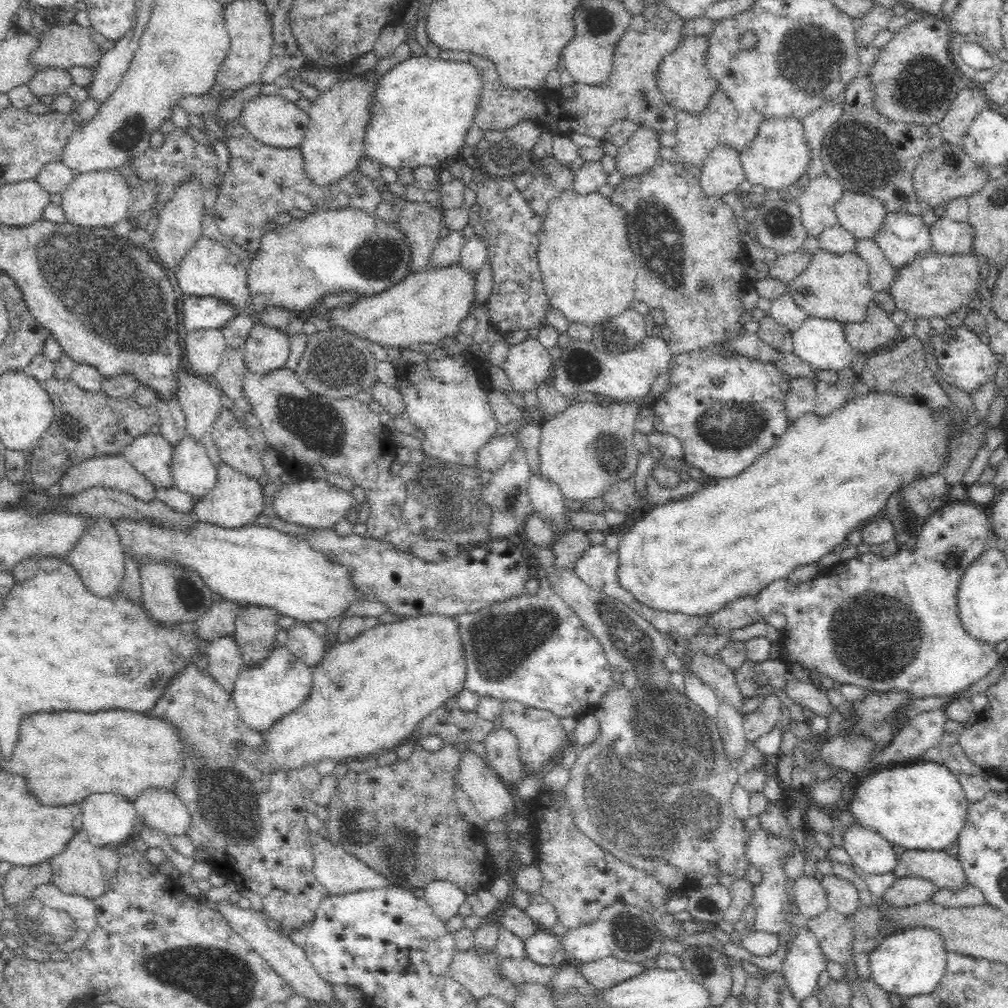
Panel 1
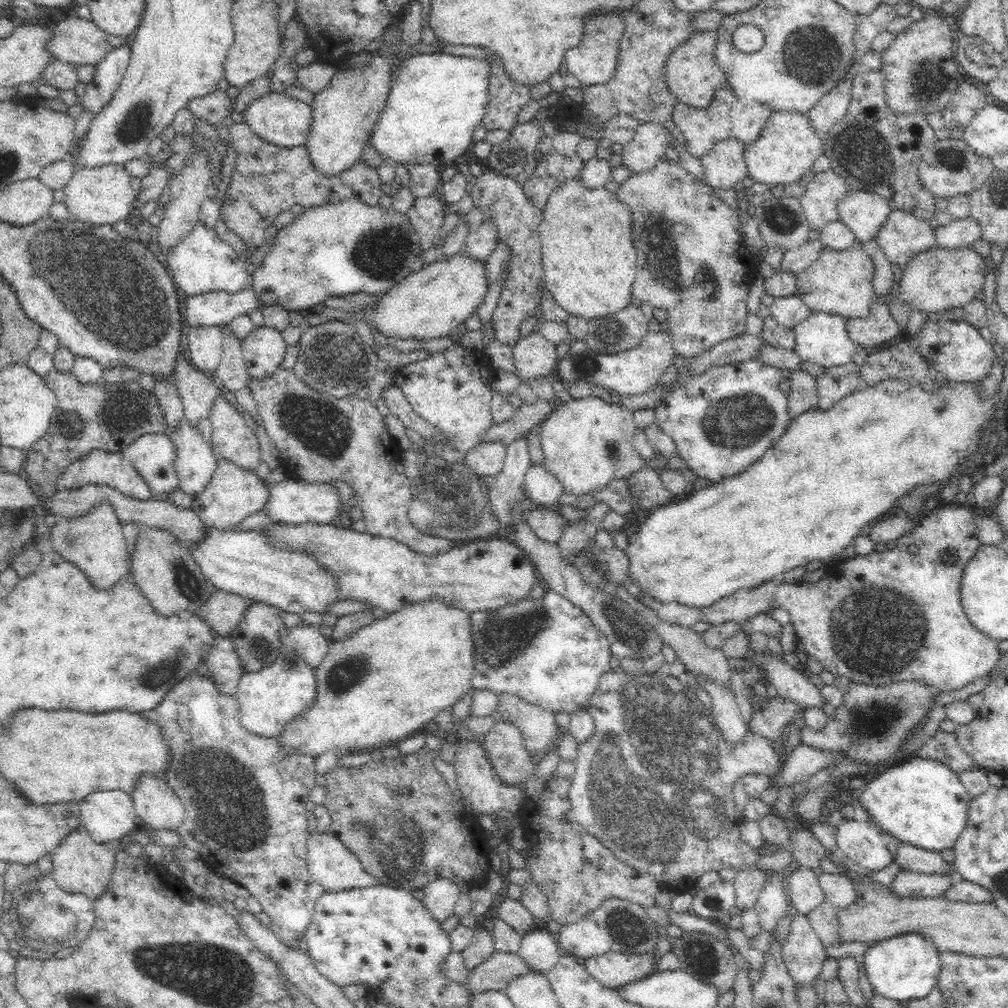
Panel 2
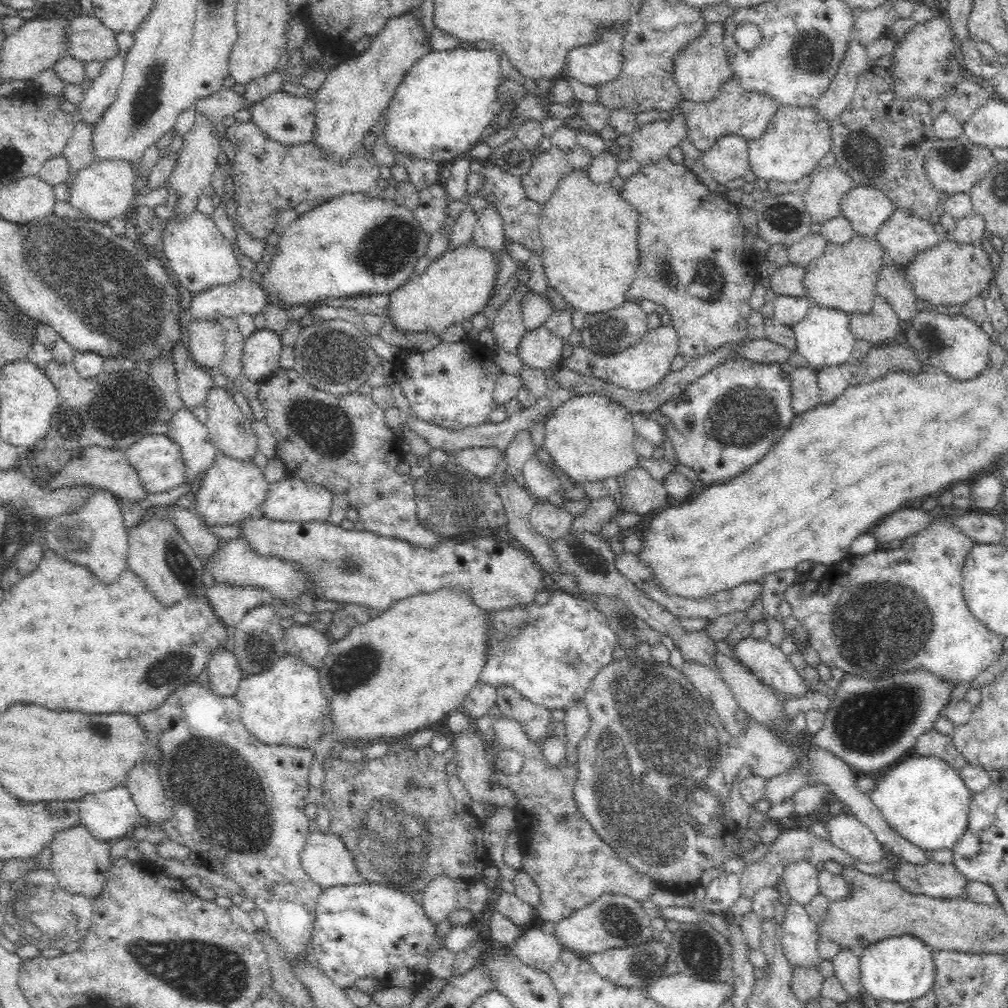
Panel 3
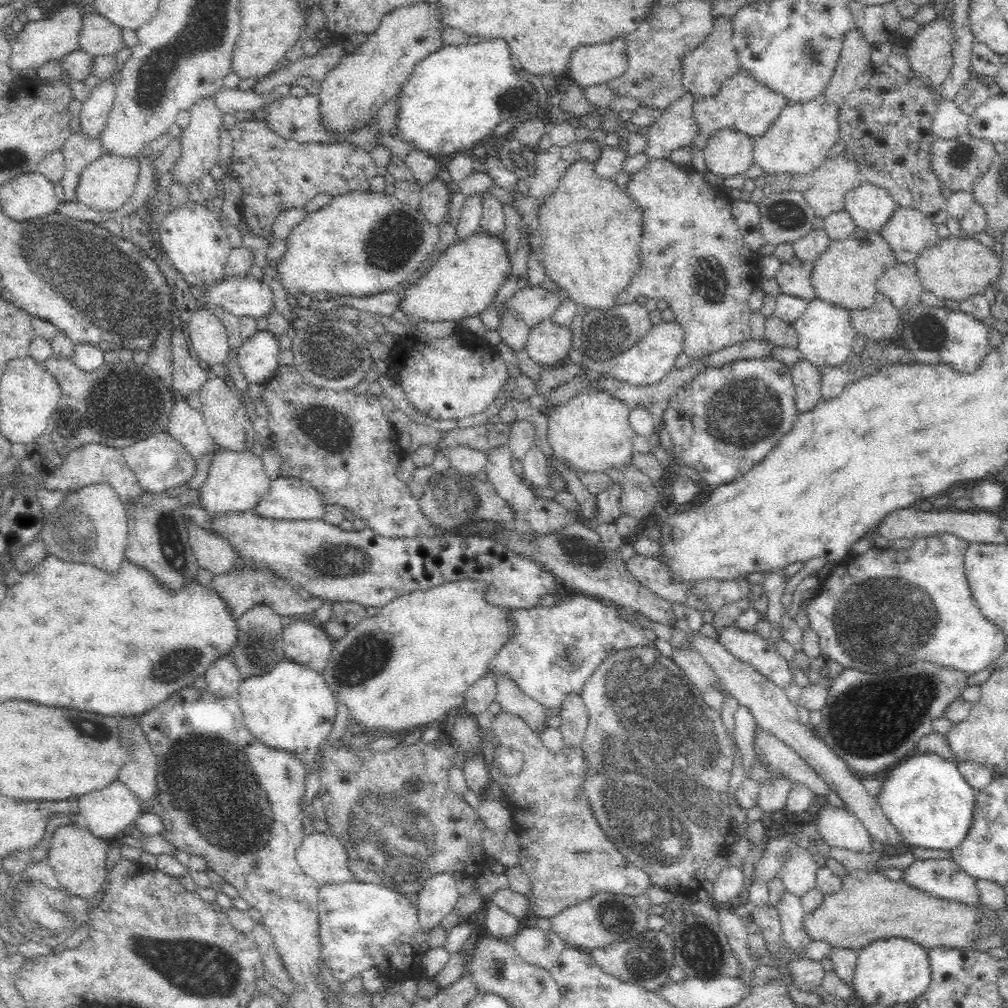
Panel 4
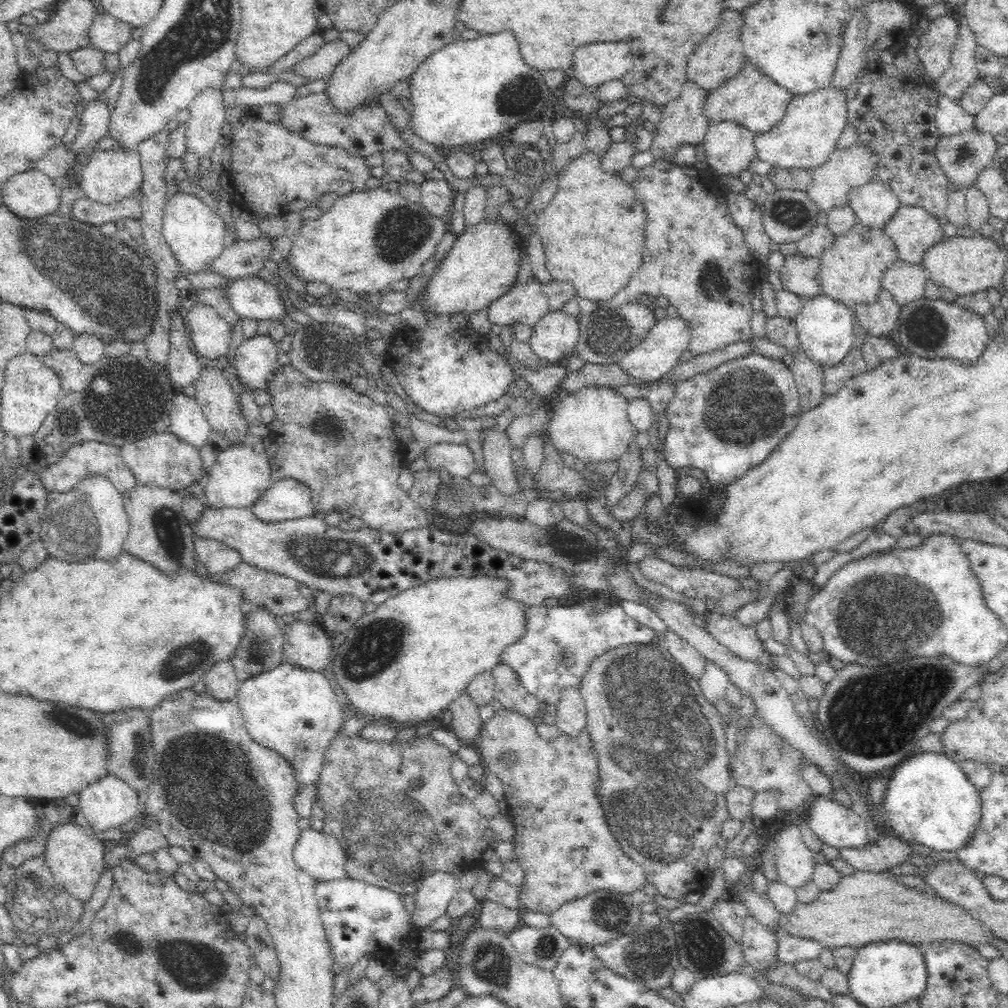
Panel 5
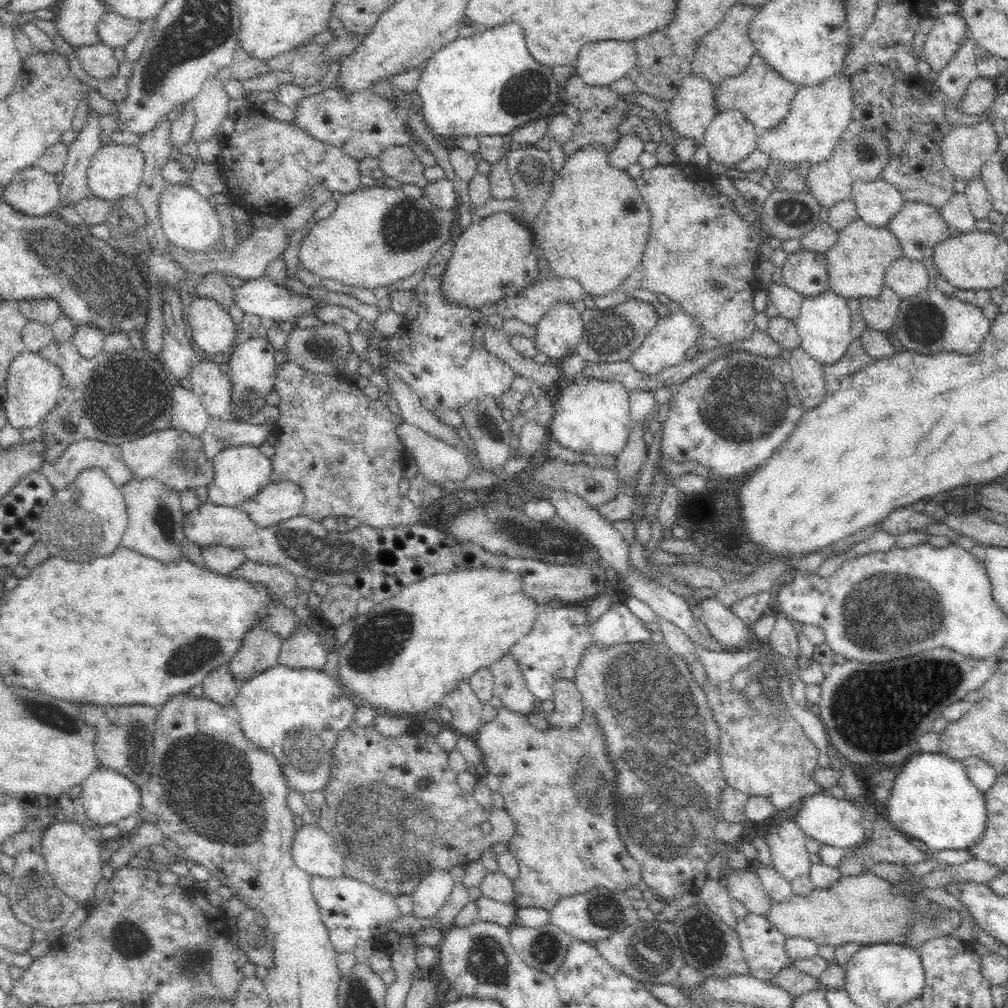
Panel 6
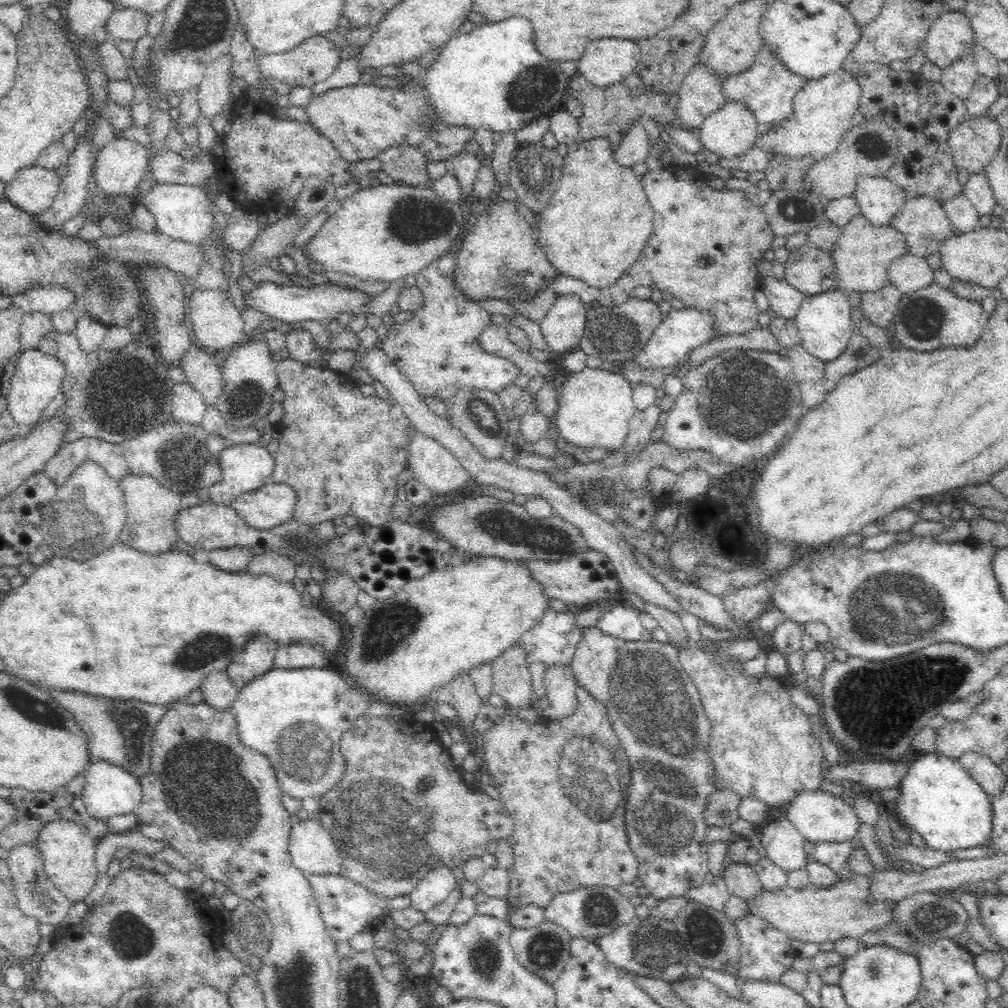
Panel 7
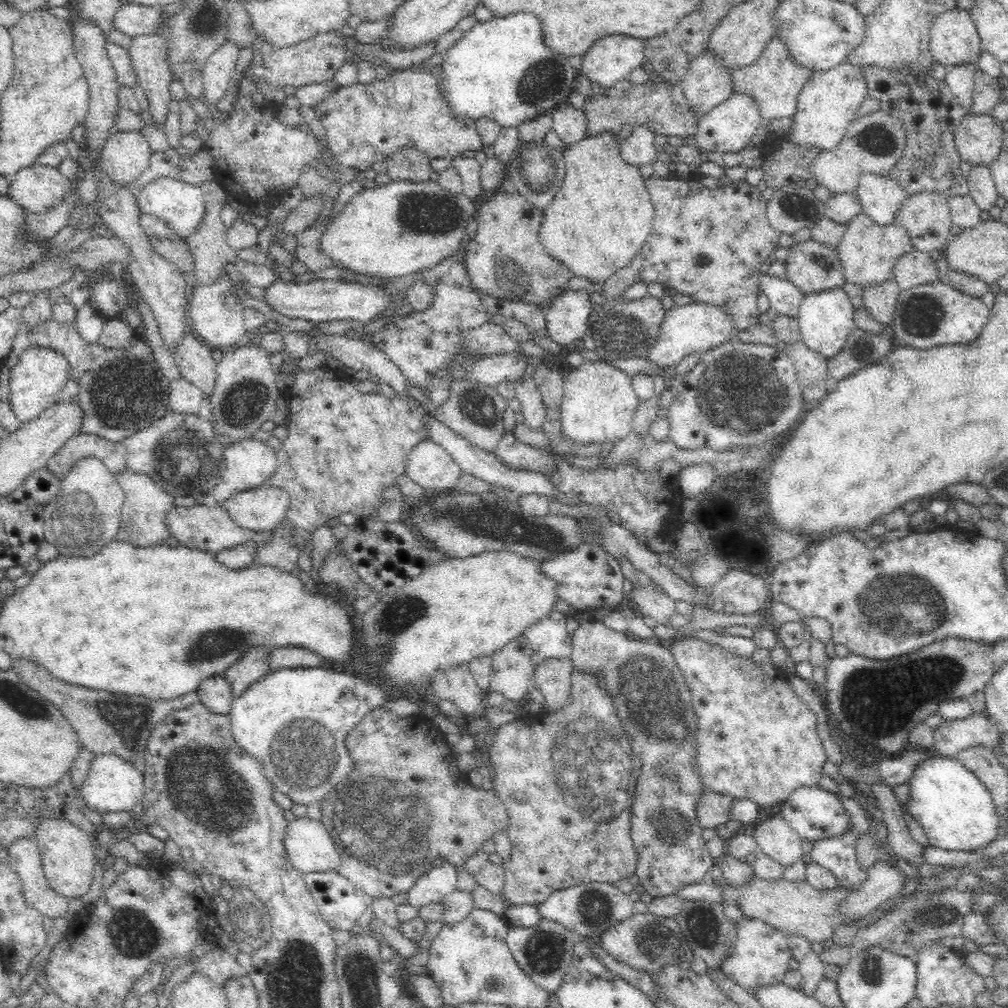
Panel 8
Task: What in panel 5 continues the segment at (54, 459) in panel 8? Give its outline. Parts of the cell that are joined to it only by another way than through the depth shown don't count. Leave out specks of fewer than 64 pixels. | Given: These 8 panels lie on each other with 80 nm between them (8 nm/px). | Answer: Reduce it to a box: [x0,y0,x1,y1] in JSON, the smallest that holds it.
[39,440,136,493]

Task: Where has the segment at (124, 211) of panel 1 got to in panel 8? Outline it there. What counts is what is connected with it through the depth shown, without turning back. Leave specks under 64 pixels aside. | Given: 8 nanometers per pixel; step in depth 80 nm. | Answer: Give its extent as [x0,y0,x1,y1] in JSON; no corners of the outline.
[102,131,155,185]

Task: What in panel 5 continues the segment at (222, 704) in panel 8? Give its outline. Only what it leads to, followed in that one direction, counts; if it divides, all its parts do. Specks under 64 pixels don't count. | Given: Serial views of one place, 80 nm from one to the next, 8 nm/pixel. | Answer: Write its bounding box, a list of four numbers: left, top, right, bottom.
[202,661,240,701]

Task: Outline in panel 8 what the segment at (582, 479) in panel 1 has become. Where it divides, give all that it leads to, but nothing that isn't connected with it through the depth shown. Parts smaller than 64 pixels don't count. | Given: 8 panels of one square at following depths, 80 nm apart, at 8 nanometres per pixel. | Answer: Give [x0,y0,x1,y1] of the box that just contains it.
[559,360,640,444]

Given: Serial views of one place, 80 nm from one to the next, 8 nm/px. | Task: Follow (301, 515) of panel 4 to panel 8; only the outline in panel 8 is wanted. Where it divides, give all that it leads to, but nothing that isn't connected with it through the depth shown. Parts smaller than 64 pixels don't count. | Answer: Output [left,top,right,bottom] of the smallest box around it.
[217,482,287,533]

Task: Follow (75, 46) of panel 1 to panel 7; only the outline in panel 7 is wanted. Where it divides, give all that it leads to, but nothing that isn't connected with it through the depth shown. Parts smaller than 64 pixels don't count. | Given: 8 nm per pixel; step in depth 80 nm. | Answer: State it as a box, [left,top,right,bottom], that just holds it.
[107,6,152,42]

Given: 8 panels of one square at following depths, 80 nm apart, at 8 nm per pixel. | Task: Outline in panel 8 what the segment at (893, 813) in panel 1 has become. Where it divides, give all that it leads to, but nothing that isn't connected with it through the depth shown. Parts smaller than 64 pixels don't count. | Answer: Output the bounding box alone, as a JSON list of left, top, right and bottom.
[905,755,1002,852]

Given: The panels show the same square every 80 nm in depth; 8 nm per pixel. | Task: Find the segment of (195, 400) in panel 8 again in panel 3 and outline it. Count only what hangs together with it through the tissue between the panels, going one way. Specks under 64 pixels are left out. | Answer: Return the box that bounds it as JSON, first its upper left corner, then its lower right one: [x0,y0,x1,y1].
[167,404,218,479]

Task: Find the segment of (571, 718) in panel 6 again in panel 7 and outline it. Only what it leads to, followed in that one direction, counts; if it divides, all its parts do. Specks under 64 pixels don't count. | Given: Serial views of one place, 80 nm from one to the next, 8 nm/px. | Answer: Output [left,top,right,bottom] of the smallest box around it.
[539,663,576,718]

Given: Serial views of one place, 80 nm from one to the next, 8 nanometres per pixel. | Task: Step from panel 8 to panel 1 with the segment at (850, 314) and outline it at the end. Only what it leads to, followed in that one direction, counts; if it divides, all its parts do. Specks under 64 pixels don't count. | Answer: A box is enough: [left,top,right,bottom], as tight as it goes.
[791,315,858,370]

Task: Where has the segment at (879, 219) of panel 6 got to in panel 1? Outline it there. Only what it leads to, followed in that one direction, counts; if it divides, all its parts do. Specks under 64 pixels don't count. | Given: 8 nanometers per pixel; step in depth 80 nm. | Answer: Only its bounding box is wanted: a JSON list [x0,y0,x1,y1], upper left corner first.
[835,191,887,240]

